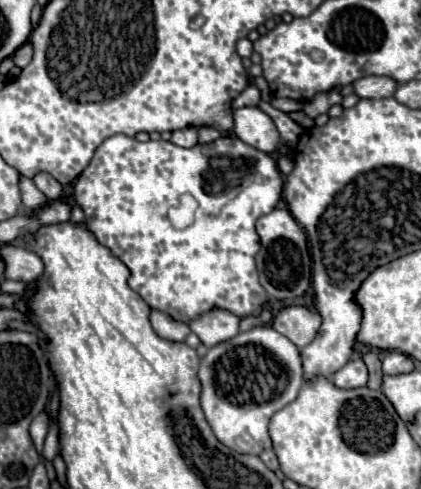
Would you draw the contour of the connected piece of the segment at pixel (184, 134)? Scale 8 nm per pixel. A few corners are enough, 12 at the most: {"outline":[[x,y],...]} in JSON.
{"outline":[[196,127],[172,131],[172,143],[194,147],[198,143]]}

